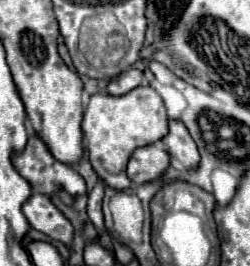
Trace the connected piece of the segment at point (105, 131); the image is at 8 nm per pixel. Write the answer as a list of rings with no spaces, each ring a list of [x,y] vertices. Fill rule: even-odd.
[[[137,86],[125,96],[95,94],[83,116],[83,136],[89,150],[89,160],[97,176],[115,190],[127,190],[133,182],[127,176],[127,162],[133,150],[159,142],[169,132],[169,116],[161,96],[151,86]]]

